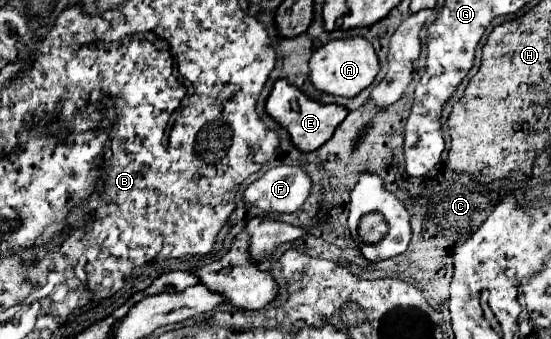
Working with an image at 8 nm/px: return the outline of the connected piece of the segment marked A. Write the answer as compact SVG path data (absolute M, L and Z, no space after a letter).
M348 37L348 39L332 39L326 45L322 45L310 59L310 79L316 85L316 89L340 95L340 97L354 97L368 85L372 85L374 77L380 71L378 55L372 47L372 43L364 37Z

